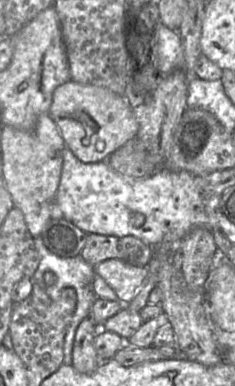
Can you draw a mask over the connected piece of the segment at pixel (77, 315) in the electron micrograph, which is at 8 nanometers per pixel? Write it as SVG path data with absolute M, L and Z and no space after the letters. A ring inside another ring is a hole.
M34 237L35 247L40 254L41 260L40 264L35 271L34 275L31 277L32 283L35 282L45 290L48 294L50 301L54 301L59 298L61 291L64 288L71 287L75 289L77 294L77 305L71 321L67 327L66 335L64 338L63 353L64 353L64 364L72 365L72 349L74 343L74 336L76 330L83 319L90 316L91 307L97 298L92 289L92 282L95 276L95 269L88 262L84 260L81 255L75 257L61 257L52 252L50 252L42 240L39 237ZM46 272L52 272L56 276L56 283L50 287L45 287L43 282L43 275Z

